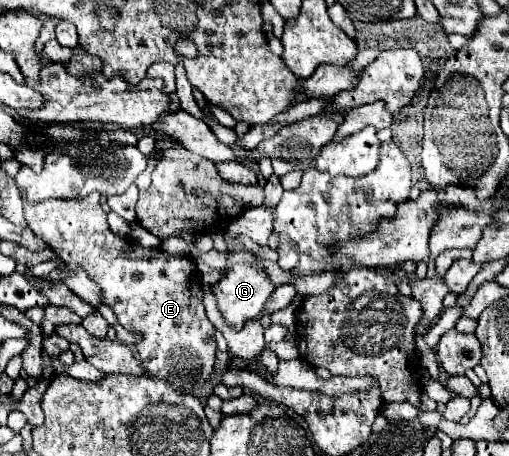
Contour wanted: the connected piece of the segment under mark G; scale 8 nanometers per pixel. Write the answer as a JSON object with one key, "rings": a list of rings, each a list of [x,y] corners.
{"rings":[[[256,258],[254,264],[252,264],[252,262],[238,262],[238,264],[234,264],[232,268],[228,268],[226,276],[224,276],[218,284],[212,286],[222,316],[224,316],[226,322],[232,324],[236,330],[240,330],[242,324],[244,324],[248,318],[256,318],[256,316],[264,314],[266,302],[270,300],[272,292],[276,290],[276,284],[270,280],[270,274],[262,268],[260,262],[262,262],[260,258]]]}

